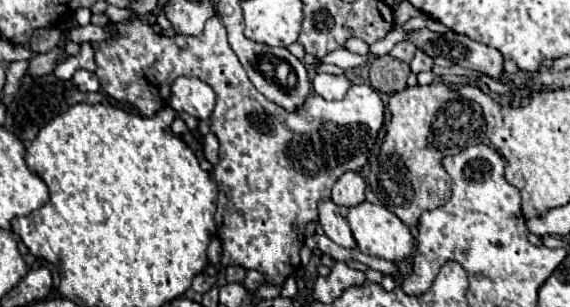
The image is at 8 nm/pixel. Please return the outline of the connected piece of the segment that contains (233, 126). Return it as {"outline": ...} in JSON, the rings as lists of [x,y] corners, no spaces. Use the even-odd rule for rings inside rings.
{"outline":[[[211,17],[205,23],[205,31],[199,37],[175,35],[163,37],[145,25],[141,19],[131,23],[111,25],[117,31],[117,39],[93,43],[97,77],[101,89],[123,103],[129,103],[141,115],[155,115],[161,107],[153,107],[153,87],[161,99],[167,99],[169,85],[181,77],[199,77],[213,87],[217,95],[217,107],[211,115],[211,131],[219,139],[219,161],[213,165],[211,179],[217,183],[217,237],[223,247],[223,263],[237,263],[245,269],[257,269],[267,277],[267,283],[283,283],[291,273],[299,269],[299,251],[305,243],[305,225],[317,219],[317,203],[331,197],[331,187],[341,171],[361,171],[373,149],[379,129],[383,127],[383,101],[371,85],[351,85],[349,93],[341,101],[327,101],[319,95],[311,95],[305,107],[295,113],[287,113],[283,107],[269,103],[249,81],[243,65],[227,43],[227,31],[219,17]]]}

